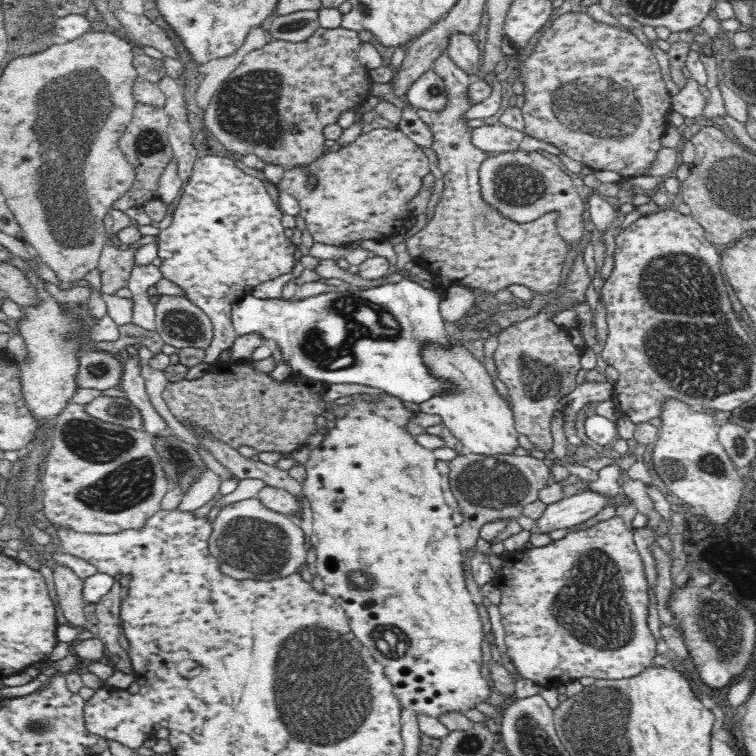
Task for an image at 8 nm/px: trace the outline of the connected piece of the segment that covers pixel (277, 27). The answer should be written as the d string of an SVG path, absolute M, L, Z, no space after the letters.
M298 10L270 17L265 28L272 35L272 40L298 43L307 40L320 26L317 10Z

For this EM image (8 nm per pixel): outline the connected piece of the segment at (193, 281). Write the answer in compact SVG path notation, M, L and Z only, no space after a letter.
M220 156L197 159L191 177L183 183L181 194L174 203L171 225L162 229L157 237L162 276L178 285L182 289L182 298L202 309L212 321L214 338L205 350L204 362L214 365L218 356L227 354L238 337L231 321L232 304L251 294L260 282L286 274L295 265L296 247L290 244L290 237L284 235L285 228L281 223L283 212L278 203L272 199L262 180L244 174L234 163L233 159Z

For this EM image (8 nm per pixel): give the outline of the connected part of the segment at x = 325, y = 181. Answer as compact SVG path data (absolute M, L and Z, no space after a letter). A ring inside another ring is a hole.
M382 127L361 133L352 143L324 154L310 165L286 169L279 186L298 201L299 214L314 241L340 246L356 240L385 240L402 231L404 223L412 216L409 200L420 192L423 178L430 172L430 162L421 146L398 128ZM310 180L314 185L309 184Z

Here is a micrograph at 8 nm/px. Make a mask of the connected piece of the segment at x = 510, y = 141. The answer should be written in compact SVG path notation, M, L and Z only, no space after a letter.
M500 124L482 125L470 130L470 141L474 147L496 154L518 149L524 135L525 133Z

